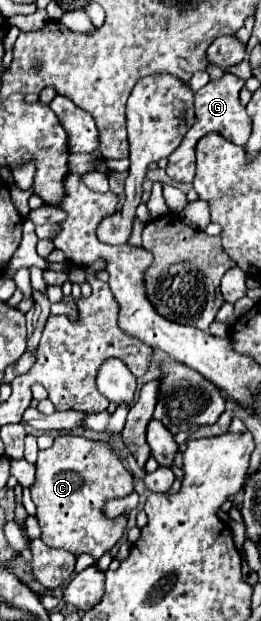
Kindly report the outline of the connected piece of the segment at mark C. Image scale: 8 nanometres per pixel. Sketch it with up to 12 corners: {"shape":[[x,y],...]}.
{"shape":[[82,436],[38,452],[42,542],[96,560],[124,534],[134,492],[118,452]]}

